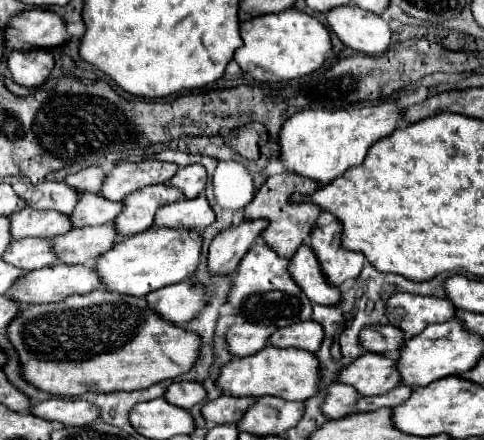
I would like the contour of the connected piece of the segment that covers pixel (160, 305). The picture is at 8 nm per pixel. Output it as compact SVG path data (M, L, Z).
M179 282L147 294L145 300L149 302L149 308L153 308L153 312L165 316L167 322L175 322L177 326L181 326L197 316L207 300L207 294L197 284Z

